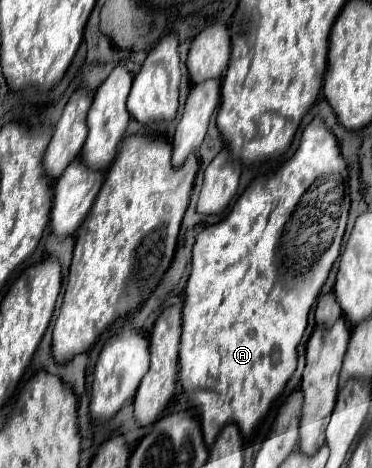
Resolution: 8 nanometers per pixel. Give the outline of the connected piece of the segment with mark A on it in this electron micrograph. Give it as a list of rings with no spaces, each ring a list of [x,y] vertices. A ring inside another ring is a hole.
[[[314,117],[314,121],[306,125],[302,131],[298,151],[278,169],[278,175],[268,179],[266,185],[260,179],[252,181],[234,203],[228,217],[216,225],[206,227],[196,237],[192,251],[192,271],[186,285],[186,301],[182,313],[184,319],[182,319],[178,377],[184,391],[188,393],[188,399],[202,409],[200,413],[202,431],[208,447],[214,445],[214,439],[218,437],[220,429],[230,421],[240,425],[244,437],[250,437],[254,425],[268,413],[272,401],[284,391],[288,379],[296,371],[298,363],[296,347],[308,325],[308,313],[314,301],[318,299],[320,289],[326,283],[334,261],[340,255],[340,243],[346,231],[348,209],[350,195],[348,195],[346,161],[340,153],[336,137],[326,129],[320,117]],[[278,239],[280,239],[278,275],[276,285],[272,287],[276,271],[274,255]],[[274,349],[280,351],[278,361],[272,361]]]

